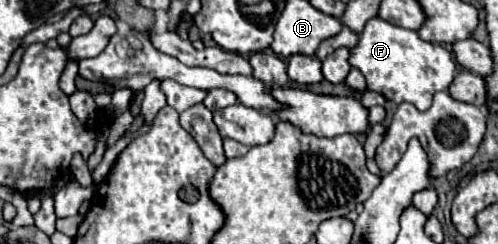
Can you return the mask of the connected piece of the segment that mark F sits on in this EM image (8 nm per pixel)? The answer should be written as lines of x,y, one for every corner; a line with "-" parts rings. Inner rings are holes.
371,18
365,24
359,44
351,50
349,64
365,76
367,90
381,94
395,104
411,102
417,110
427,110
433,94
447,90
457,72
453,54
445,46
425,42
417,32
385,24
385,20
377,18

